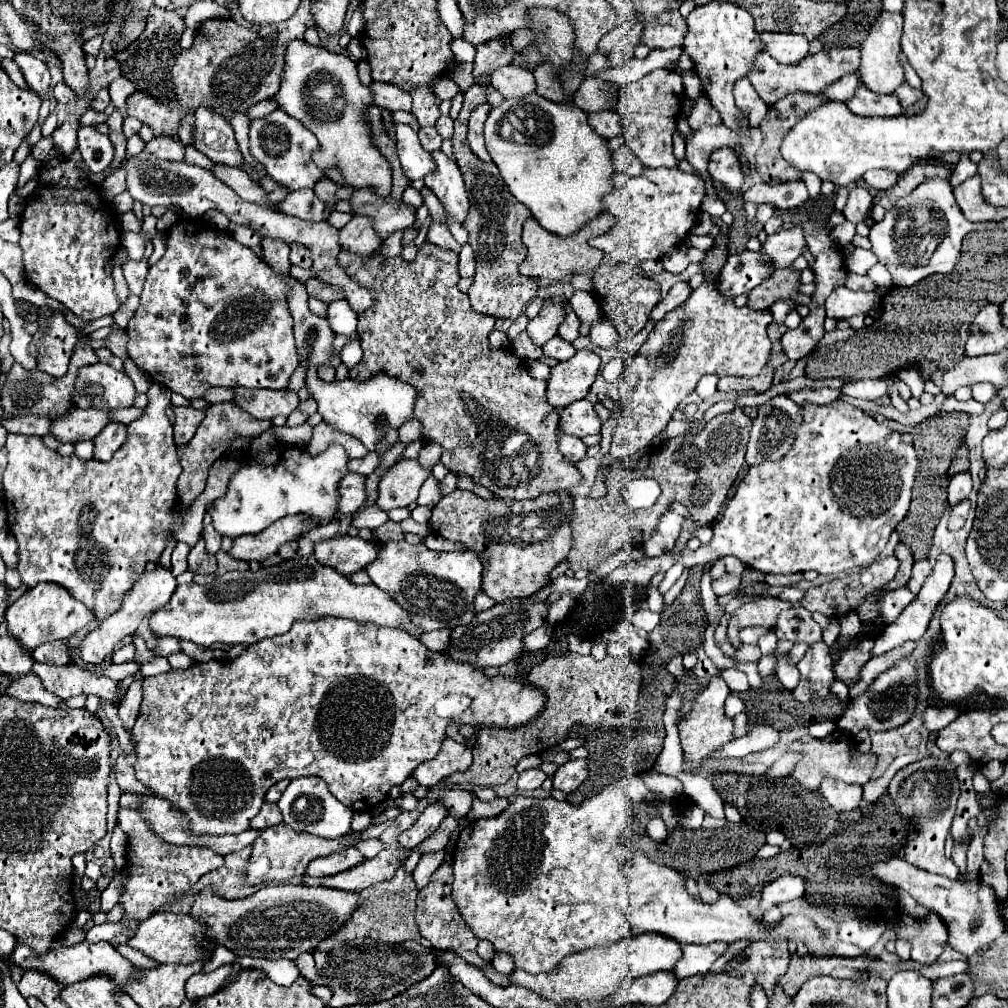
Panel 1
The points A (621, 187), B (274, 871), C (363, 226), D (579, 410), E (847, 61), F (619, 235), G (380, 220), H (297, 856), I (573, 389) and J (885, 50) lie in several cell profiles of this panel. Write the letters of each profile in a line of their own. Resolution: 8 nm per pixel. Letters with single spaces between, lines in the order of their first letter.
A F
B H
C
D
E
G
I
J

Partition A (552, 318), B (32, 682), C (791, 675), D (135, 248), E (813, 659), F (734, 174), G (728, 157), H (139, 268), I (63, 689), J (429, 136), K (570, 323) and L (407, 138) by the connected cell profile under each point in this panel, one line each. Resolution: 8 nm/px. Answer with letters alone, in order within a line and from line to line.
A
B
C
D
E
F G
H
I
J
K
L

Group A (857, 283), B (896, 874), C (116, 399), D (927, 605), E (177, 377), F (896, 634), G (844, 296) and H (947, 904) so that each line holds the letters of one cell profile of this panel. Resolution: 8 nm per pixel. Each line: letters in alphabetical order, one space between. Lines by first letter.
A
B H
C
D F
E
G

